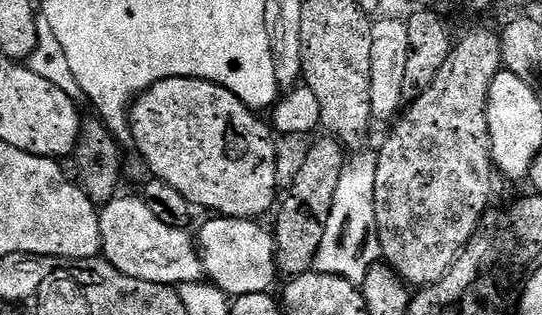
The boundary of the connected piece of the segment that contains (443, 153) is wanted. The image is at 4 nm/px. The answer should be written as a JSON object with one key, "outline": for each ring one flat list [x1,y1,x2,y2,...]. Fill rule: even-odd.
{"outline":[[487,27,469,32,460,43,458,40,452,46,449,61,441,65,433,85,429,85,421,97,410,100,409,106,398,116,391,136,377,151,375,208,382,258,412,288,422,289,433,285,441,281,445,273,449,273,492,206,493,148,489,137,487,102,502,67,500,32,490,31]]}

